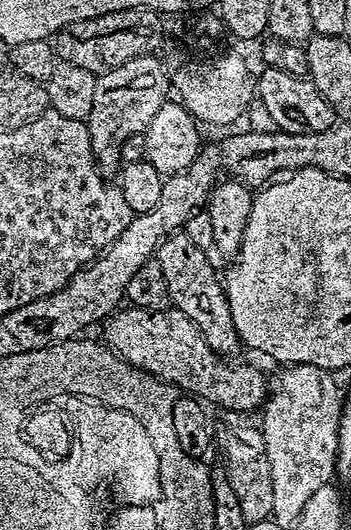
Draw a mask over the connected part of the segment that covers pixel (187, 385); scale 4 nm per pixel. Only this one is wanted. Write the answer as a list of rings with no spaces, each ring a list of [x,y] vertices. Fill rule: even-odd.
[[[128,305],[120,308],[106,319],[107,338],[105,342],[114,350],[123,361],[128,362],[137,370],[152,374],[163,382],[169,382],[176,391],[187,396],[194,396],[212,407],[220,406],[223,410],[255,410],[266,403],[269,397],[269,378],[262,374],[255,366],[234,366],[234,361],[228,360],[224,355],[213,352],[209,344],[205,344],[205,336],[201,336],[201,328],[185,316],[185,312],[174,308],[166,310],[146,310],[140,306]]]

